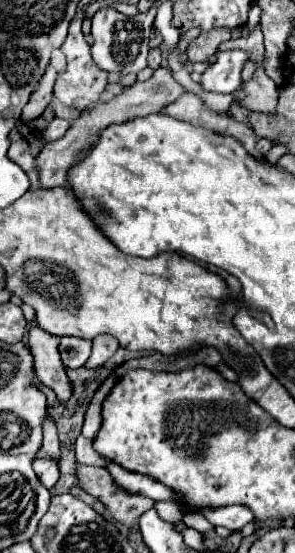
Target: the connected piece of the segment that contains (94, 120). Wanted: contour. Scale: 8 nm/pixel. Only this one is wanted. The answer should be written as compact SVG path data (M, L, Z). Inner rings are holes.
M161 66L153 72L153 76L145 82L135 82L133 86L129 86L123 94L111 98L109 102L97 104L89 110L85 110L73 124L71 128L65 132L63 138L49 142L39 156L35 158L37 168L39 168L39 186L41 188L55 188L55 186L65 186L65 174L67 168L71 168L71 164L75 164L79 160L79 156L95 142L95 138L99 136L99 132L103 128L107 128L109 124L119 124L119 122L127 122L131 118L137 116L147 116L147 114L155 114L161 108L165 108L169 102L177 100L179 96L183 96L187 90L173 78L171 70L167 66Z

